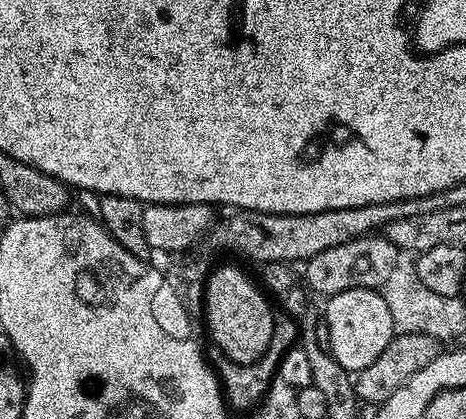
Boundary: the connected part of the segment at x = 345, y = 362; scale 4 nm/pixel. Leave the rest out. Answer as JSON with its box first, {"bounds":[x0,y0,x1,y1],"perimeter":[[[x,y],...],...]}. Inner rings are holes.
{"bounds":[323,290,395,372],"perimeter":[[[348,290],[332,295],[323,306],[323,321],[330,333],[328,351],[350,372],[367,368],[391,344],[395,337],[391,310],[381,292],[377,290]]]}

